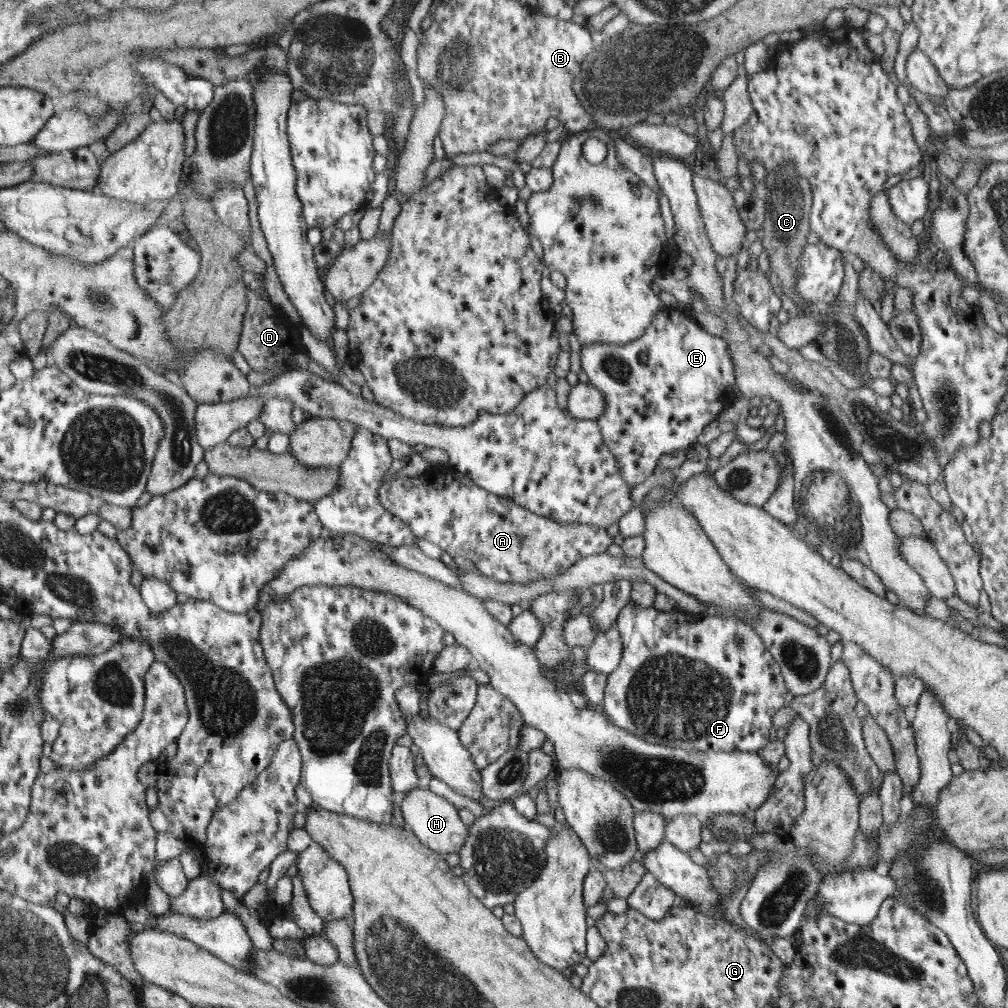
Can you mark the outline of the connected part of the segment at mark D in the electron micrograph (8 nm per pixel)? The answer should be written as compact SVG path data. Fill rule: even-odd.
M248 287L248 308L244 314L243 332L240 337L240 354L246 359L250 367L256 371L274 371L278 369L280 374L286 371L299 370L292 356L296 353L306 353L302 346L298 326L293 324L276 306L270 301L268 294L260 294L258 290Z

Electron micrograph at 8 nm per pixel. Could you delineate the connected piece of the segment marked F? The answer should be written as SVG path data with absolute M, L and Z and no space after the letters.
M629 602L622 608L616 624L623 644L623 655L616 670L607 675L605 698L601 710L606 713L612 723L631 731L632 734L639 735L640 738L647 739L648 742L680 747L684 750L724 751L726 753L738 750L754 754L768 744L774 714L789 706L794 697L786 687L780 666L776 664L776 660L752 627L720 615L686 614L679 608L671 612L658 612L654 606L642 608Z

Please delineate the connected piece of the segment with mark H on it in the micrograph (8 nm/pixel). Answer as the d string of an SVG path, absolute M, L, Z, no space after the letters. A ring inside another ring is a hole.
M427 787L408 790L403 796L400 806L406 827L416 836L424 846L439 851L441 855L459 852L470 837L470 829L460 818L456 807L444 797L432 792Z

